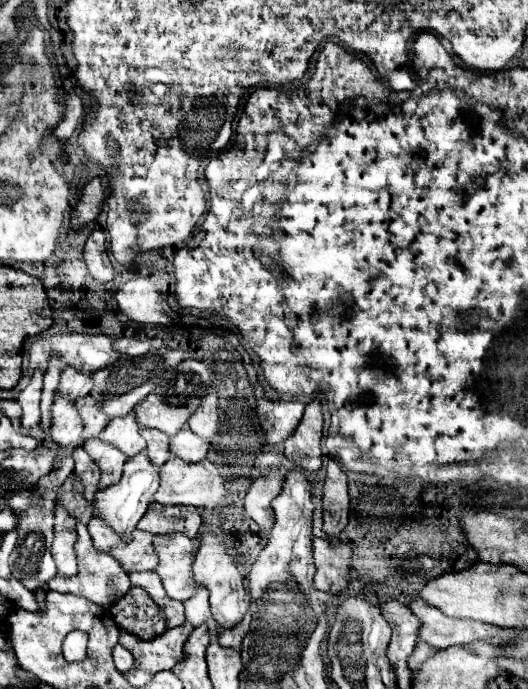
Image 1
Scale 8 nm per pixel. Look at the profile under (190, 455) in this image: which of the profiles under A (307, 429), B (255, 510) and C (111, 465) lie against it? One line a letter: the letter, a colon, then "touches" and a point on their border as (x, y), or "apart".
A: apart
B: apart
C: apart

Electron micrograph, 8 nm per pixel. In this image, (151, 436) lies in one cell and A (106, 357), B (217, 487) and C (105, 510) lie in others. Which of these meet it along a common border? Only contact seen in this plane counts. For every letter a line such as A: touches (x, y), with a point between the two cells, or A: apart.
A: apart
B: touches (164, 461)
C: touches (149, 459)

